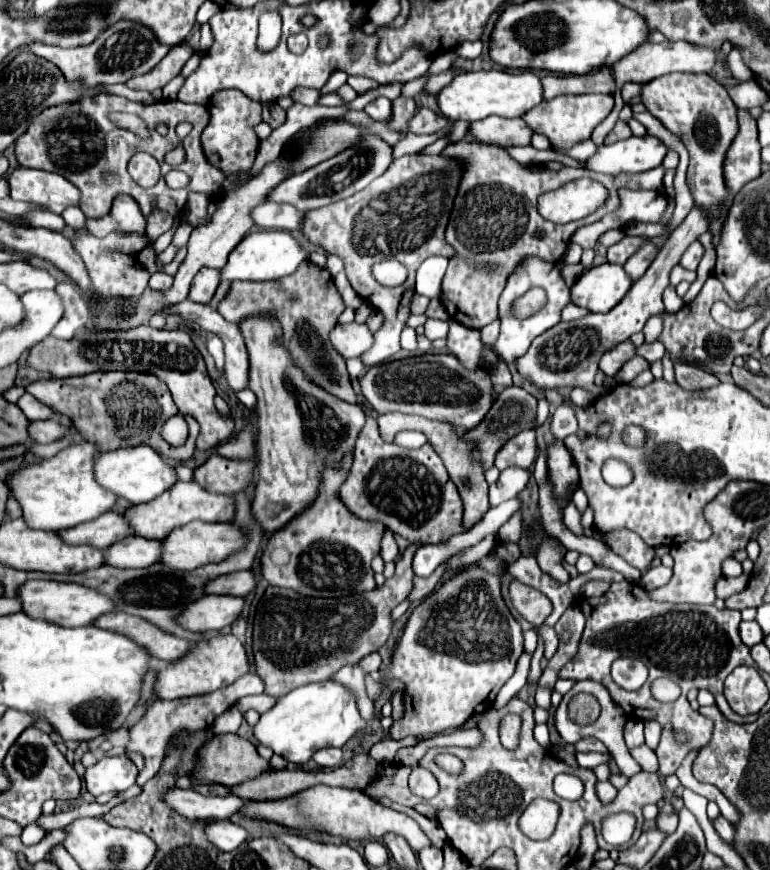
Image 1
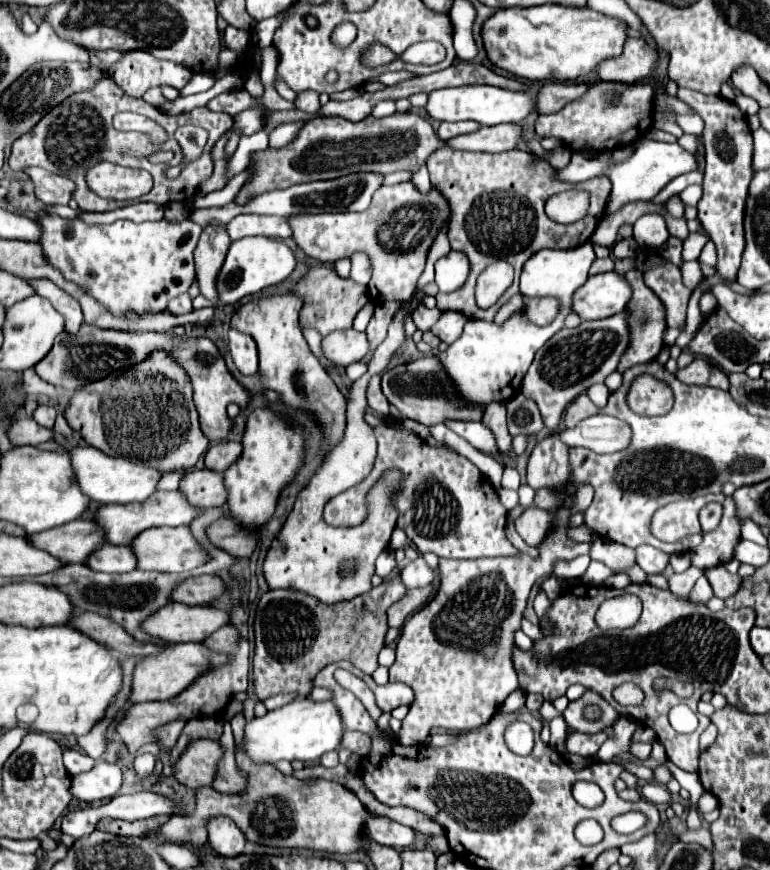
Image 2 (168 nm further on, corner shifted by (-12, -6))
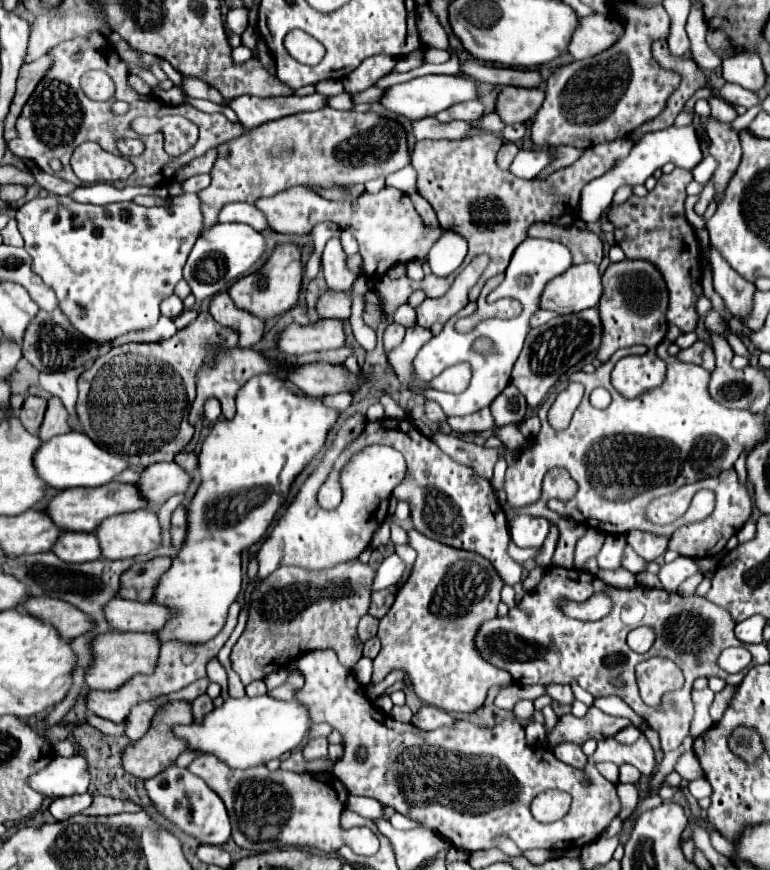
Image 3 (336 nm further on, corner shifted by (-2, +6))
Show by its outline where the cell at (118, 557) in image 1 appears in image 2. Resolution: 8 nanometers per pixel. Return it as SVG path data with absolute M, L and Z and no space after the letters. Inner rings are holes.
M104 543L92 557L88 557L86 565L92 571L102 571L102 573L128 573L136 569L136 557L128 545L116 547L110 543Z

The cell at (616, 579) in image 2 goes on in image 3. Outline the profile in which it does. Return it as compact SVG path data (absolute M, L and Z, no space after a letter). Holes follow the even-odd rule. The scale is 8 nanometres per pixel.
M614 569L614 571L598 571L596 575L598 579L602 579L606 585L612 585L612 587L632 587L636 585L636 577L634 573L626 571L626 569Z

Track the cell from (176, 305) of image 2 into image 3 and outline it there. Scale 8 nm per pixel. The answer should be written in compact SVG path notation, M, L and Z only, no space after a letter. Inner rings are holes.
M172 293L170 297L166 297L164 301L162 301L162 305L160 305L160 311L162 311L162 315L166 315L166 317L178 317L182 311L184 311L184 305L182 305L182 299L176 295L176 293Z

